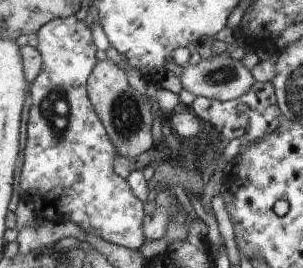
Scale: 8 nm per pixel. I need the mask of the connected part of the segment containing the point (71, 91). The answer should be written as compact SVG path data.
M74 16L51 21L37 37L42 66L29 90L32 105L19 200L31 202L34 217L45 222L74 220L72 224L78 225L76 237L96 234L107 242L138 251L146 243L144 204L132 194L128 180L114 172L117 148L89 98L88 82L99 64L92 30Z

